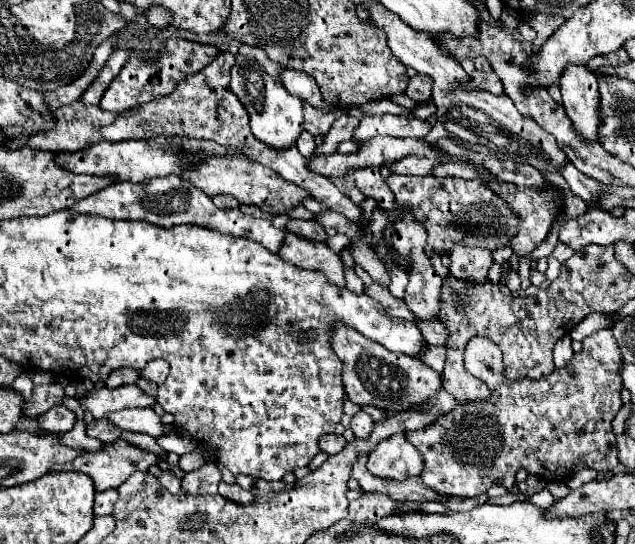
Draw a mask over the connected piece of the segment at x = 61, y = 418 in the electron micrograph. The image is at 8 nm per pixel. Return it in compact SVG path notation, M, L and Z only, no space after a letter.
M56 405L54 409L48 409L48 413L42 413L38 419L38 425L48 431L48 433L56 433L56 435L62 435L66 431L70 431L76 423L76 415L66 409L64 405Z

